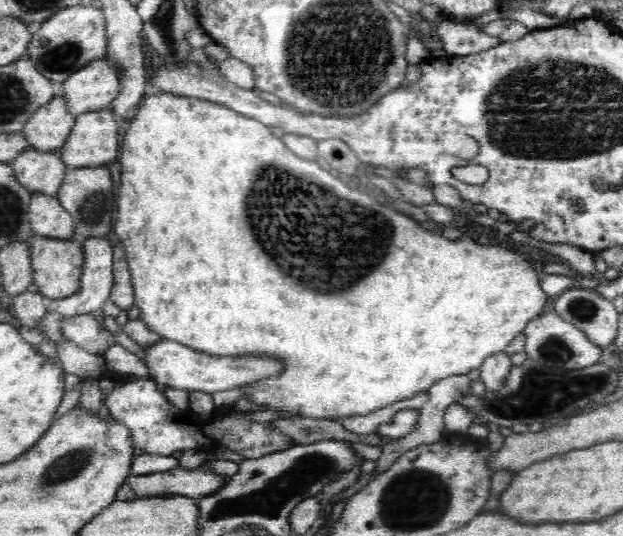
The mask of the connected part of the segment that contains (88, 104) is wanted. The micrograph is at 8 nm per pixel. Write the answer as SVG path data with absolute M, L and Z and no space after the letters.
M105 58L90 62L63 83L61 96L72 117L107 108L119 93L119 73Z

